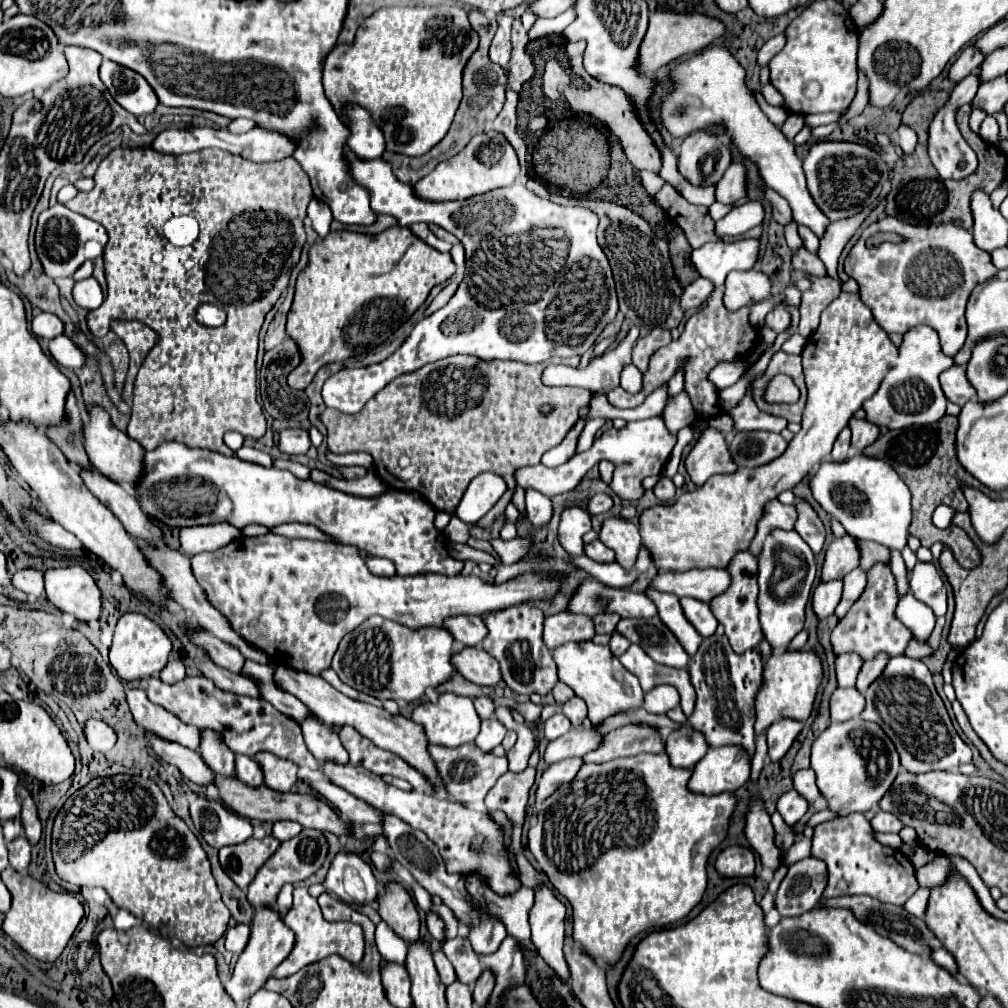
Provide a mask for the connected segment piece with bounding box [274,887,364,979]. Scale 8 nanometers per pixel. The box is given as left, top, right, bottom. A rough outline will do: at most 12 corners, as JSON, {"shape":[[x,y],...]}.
{"shape":[[306,887],[294,889],[284,923],[296,933],[274,977],[340,955],[360,963],[364,933],[330,923]]}

